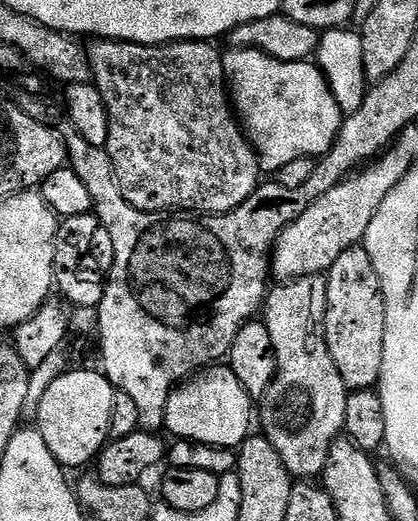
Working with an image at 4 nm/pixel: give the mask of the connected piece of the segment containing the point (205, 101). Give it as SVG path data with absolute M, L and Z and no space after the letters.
M97 38L89 41L86 56L90 59L92 83L100 90L100 98L104 98L104 106L108 110L110 119L105 150L110 156L114 167L114 177L118 179L120 190L126 197L133 197L140 210L145 212L174 212L177 210L182 214L230 212L246 201L258 188L260 183L258 155L254 153L253 146L246 139L246 133L242 131L236 119L226 86L223 53L217 52L214 47L213 43L204 40L177 40L171 44L133 44L123 40L99 40Z

